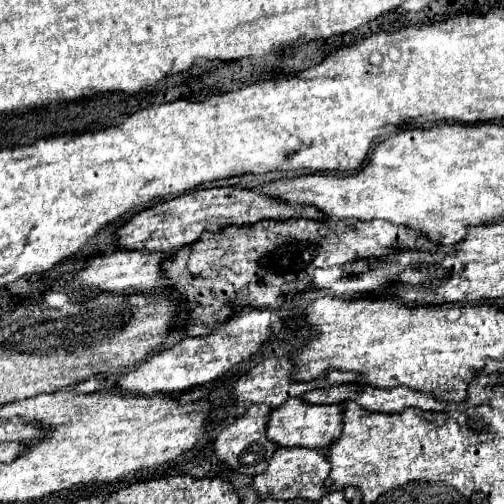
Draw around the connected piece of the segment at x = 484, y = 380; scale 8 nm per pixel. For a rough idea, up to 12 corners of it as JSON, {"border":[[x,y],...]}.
{"border":[[479,376],[469,384],[465,404],[485,402],[485,384],[499,384],[497,376]]}

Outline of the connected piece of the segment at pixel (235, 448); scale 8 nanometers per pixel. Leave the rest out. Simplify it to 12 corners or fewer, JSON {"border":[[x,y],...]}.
{"border":[[249,406],[213,442],[215,458],[239,474],[263,472],[271,408]]}

